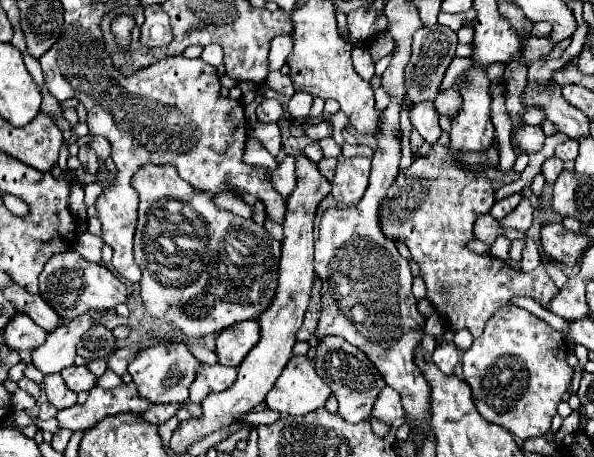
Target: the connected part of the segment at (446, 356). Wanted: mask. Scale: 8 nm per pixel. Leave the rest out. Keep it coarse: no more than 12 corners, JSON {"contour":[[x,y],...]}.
{"contour":[[439,342],[433,362],[443,374],[451,374],[459,362],[453,342]]}

